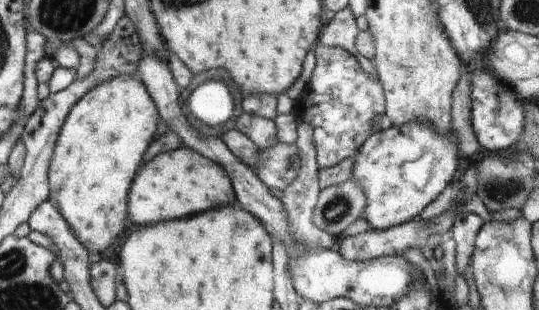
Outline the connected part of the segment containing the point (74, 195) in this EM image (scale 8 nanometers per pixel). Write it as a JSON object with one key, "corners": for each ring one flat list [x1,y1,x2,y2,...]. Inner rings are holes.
{"corners":[[120,75,84,95,67,114,49,162,49,200,57,203,60,214,89,255,95,259,113,245,125,229,128,217,127,194,144,153,153,141,160,115,155,102,138,75]]}

